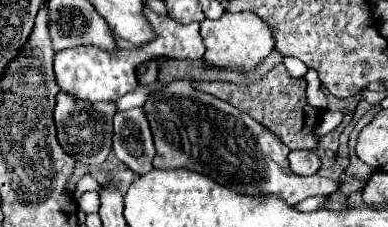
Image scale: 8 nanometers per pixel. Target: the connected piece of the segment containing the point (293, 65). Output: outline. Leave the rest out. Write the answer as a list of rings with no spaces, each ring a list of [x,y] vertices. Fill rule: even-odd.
[[[283,58],[283,64],[287,66],[287,70],[293,78],[305,78],[305,74],[309,70],[299,58]]]

